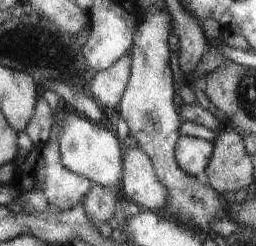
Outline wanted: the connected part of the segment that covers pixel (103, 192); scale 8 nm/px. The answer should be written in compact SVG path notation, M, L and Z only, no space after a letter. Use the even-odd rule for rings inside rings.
M92 184L82 200L82 208L89 223L98 228L107 222L113 213L119 193L111 188Z

